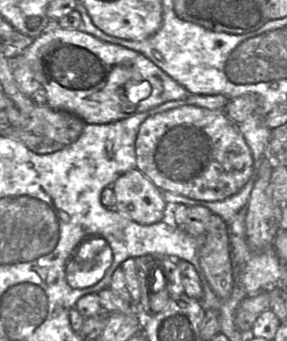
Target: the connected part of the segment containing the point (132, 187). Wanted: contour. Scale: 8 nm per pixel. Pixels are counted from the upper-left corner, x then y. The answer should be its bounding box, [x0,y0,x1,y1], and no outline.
[112,168,169,225]

